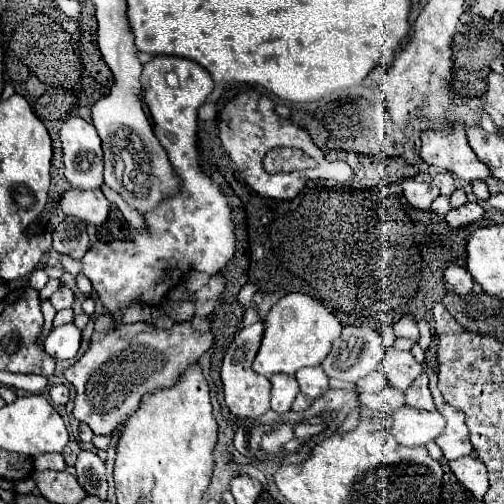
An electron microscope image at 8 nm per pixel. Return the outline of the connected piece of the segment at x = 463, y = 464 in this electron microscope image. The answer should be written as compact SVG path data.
M461 457L455 461L449 461L449 467L463 487L467 487L477 499L483 499L483 495L489 489L489 479L487 479L487 469L479 459Z

